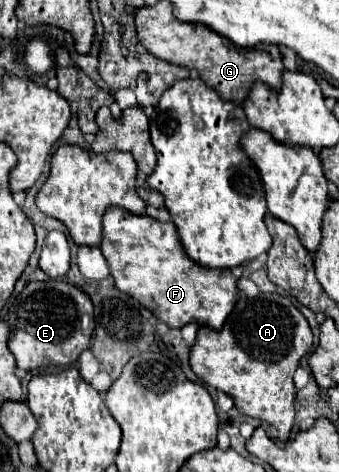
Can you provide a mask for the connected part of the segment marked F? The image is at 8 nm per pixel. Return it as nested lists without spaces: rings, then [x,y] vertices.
[[[110,207],[102,221],[100,251],[106,257],[116,289],[140,301],[142,307],[150,309],[154,317],[164,321],[170,329],[180,329],[186,323],[222,329],[238,299],[238,279],[232,271],[208,269],[194,263],[184,253],[178,231],[172,223]]]

